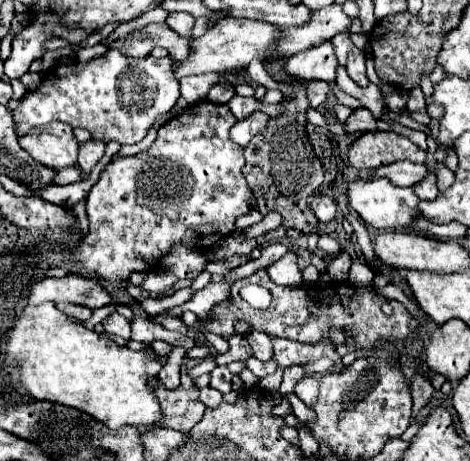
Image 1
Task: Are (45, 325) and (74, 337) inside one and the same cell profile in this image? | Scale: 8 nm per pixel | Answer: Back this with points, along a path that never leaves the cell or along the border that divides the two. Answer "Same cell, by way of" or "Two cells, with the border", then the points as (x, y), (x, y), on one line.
Same cell, by way of (60, 333)

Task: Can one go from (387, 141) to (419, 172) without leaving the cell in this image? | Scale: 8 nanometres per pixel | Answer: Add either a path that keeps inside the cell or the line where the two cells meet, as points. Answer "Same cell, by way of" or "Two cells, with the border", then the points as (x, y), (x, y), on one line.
Two cells, with the border (366, 173), (382, 167), (382, 165), (386, 166), (401, 160), (424, 164)

